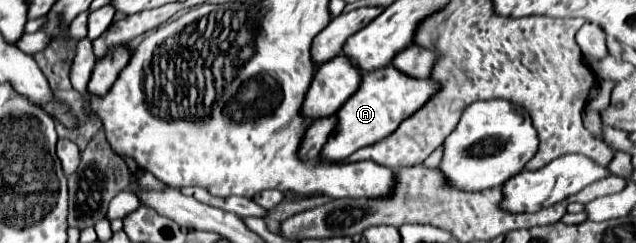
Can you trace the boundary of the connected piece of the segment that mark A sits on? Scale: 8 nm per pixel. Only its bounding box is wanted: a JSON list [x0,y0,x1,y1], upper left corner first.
[320,66,440,160]

